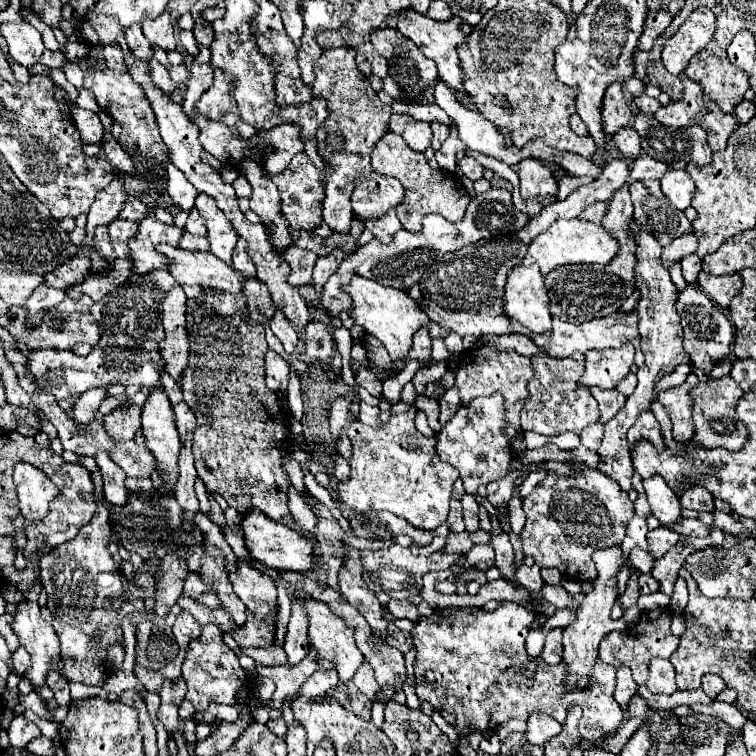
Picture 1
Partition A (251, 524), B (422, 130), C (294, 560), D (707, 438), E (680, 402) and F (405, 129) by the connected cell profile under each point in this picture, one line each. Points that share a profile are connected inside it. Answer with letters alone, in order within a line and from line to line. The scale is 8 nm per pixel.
A C
B F
D
E

